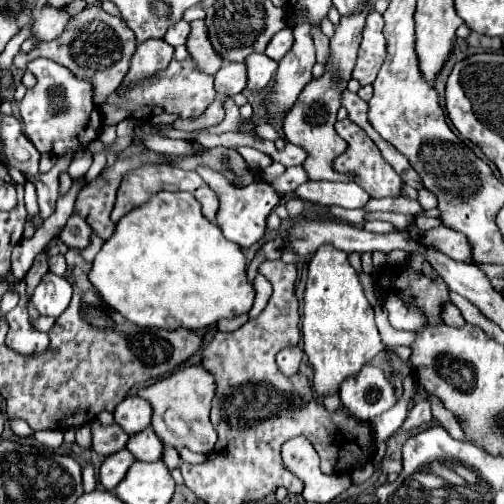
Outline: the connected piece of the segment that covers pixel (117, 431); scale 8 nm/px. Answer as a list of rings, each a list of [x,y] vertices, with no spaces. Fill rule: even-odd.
[[[94,419],[90,421],[90,429],[92,429],[92,451],[104,457],[122,451],[130,439],[128,433],[122,431],[116,423],[102,425],[98,419]]]

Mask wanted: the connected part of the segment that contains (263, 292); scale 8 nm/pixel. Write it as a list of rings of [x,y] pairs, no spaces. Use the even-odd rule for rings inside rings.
[[[258,273],[256,279],[254,279],[254,289],[256,289],[256,297],[254,297],[254,305],[252,305],[252,309],[250,309],[250,317],[252,317],[252,319],[266,307],[268,299],[270,299],[270,293],[272,293],[270,283],[268,283],[260,273]]]

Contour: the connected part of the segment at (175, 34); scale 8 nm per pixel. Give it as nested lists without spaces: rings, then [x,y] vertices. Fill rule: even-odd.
[[[180,21],[174,27],[170,27],[170,31],[164,35],[164,41],[178,47],[188,39],[188,33],[190,33],[190,25],[186,21]]]

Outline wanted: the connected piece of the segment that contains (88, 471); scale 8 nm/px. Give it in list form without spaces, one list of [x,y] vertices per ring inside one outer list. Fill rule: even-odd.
[[[88,464],[82,469],[83,488],[85,493],[95,490],[98,483],[94,467]]]

